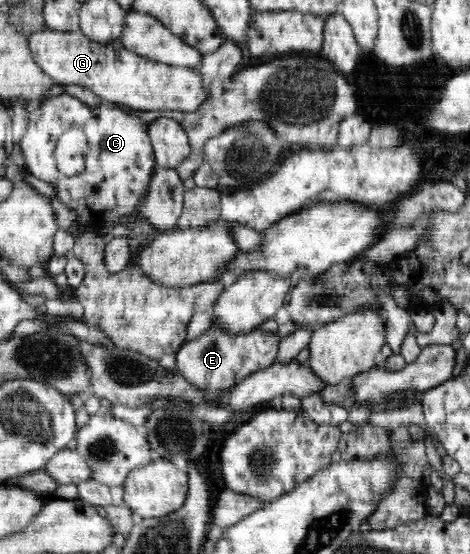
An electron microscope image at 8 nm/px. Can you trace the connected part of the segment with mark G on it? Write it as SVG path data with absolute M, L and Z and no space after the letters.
M46 28L31 34L28 45L36 64L58 88L69 85L85 87L103 98L105 103L137 111L191 112L203 101L209 101L209 91L203 88L200 68L151 61L127 50L120 39L100 44L87 38L81 28L65 33Z

